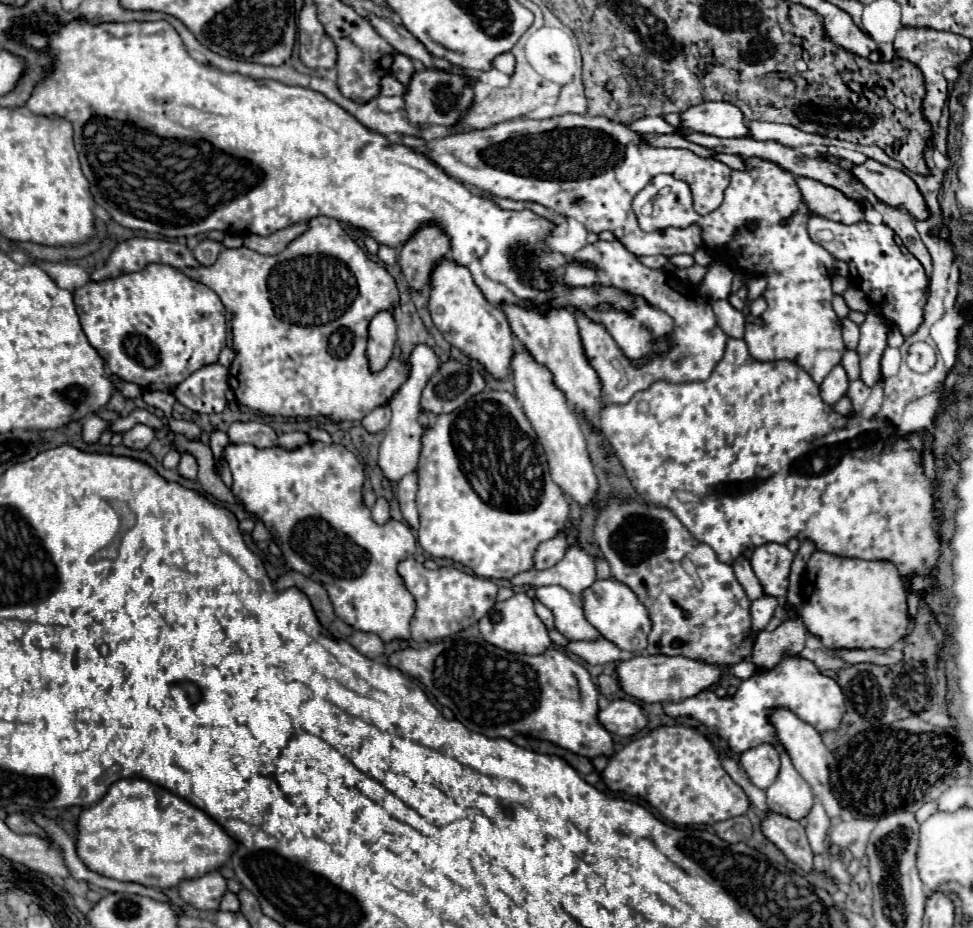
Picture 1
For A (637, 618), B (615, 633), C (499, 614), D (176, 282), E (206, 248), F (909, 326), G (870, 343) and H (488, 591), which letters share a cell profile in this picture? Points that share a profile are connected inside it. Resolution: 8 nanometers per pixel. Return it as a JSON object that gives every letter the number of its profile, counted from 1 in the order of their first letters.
{"A":1,"B":1,"C":2,"D":3,"E":4,"F":5,"G":6,"H":7}

